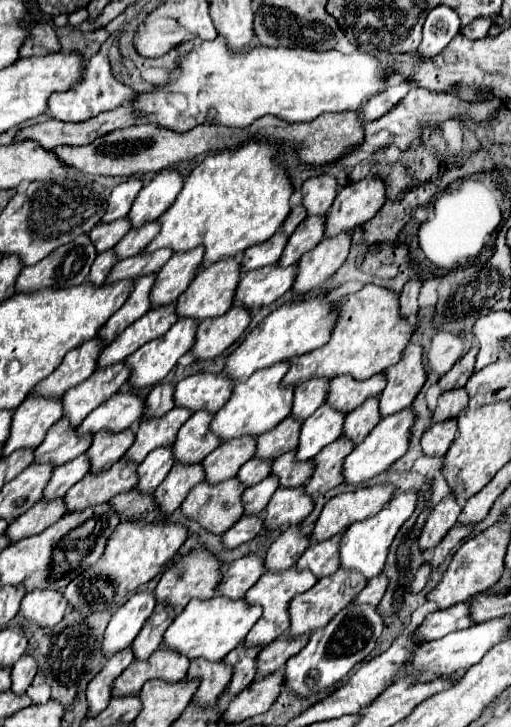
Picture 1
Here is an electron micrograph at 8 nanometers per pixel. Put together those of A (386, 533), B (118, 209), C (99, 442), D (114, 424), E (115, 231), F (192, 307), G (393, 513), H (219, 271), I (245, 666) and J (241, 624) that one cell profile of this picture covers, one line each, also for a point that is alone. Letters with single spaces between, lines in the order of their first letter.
A G
B
C
D
E
F H
I
J

